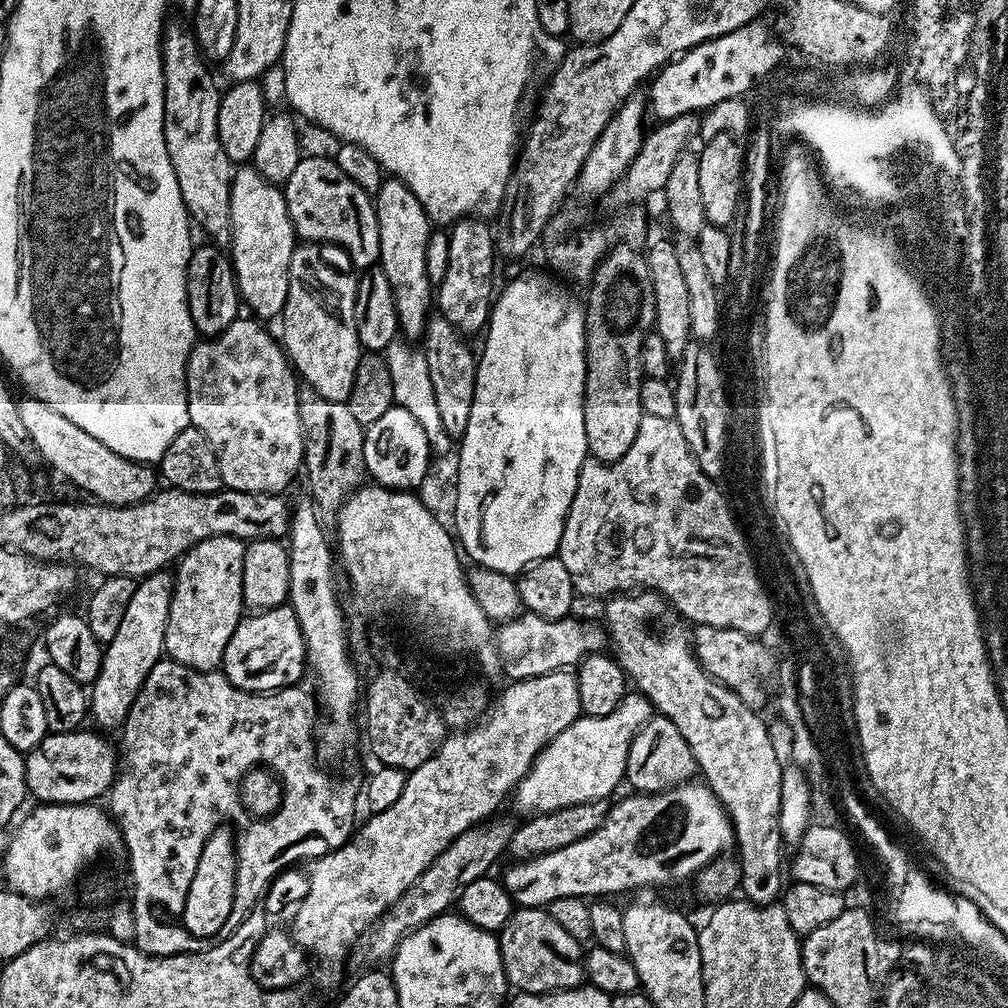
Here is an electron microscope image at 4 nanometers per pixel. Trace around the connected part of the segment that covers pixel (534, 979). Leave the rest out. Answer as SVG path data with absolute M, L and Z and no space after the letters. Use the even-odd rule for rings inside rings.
M517 907L512 916L504 923L498 933L502 966L509 985L517 993L530 992L542 995L548 992L570 991L577 989L585 983L585 961L582 959L582 946L580 940L570 938L554 918L550 918L547 908L522 908Z

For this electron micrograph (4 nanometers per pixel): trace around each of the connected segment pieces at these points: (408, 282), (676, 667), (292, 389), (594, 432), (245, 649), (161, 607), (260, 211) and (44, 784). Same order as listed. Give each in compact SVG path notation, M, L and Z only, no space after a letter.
M395 178L384 179L382 186L374 194L374 203L380 239L378 266L386 274L390 290L394 294L399 331L408 338L423 337L430 315L428 307L433 307L434 304L434 285L426 274L426 242L430 235L428 215L422 202L414 198L414 190L410 190L406 182Z
M647 590L637 591L635 594L617 594L607 601L608 604L604 608L604 620L602 619L603 627L606 629L607 639L610 641L611 651L614 653L614 658L620 663L620 668L624 671L625 677L634 683L635 691L640 695L645 696L651 702L653 709L658 710L659 715L665 716L670 722L674 722L674 726L678 726L678 730L682 734L682 738L686 738L686 742L690 746L690 750L696 759L696 767L702 773L703 783L707 784L709 788L715 792L716 797L719 798L720 803L725 808L732 823L734 842L736 850L739 850L738 863L740 866L741 877L738 881L738 886L741 895L751 901L754 905L770 905L777 903L784 889L784 881L782 882L782 850L784 851L784 843L782 841L781 828L779 828L779 814L781 804L781 784L784 773L783 763L775 756L774 746L771 745L771 738L769 736L769 725L760 721L755 711L749 708L747 704L743 704L738 698L738 694L734 694L728 689L725 684L719 684L713 680L699 663L691 655L676 656L676 644L680 644L684 640L684 635L687 634L689 625L686 623L683 616L668 603L664 597L659 596L657 592L649 592Z
M237 318L222 330L222 334L211 338L200 338L195 341L186 362L186 374L184 375L184 391L188 394L188 423L193 428L202 430L206 434L206 442L210 442L210 450L214 450L214 458L218 458L218 470L222 470L222 482L225 489L233 488L239 492L274 492L283 493L284 487L296 476L296 471L301 471L304 463L304 431L302 430L302 418L298 414L298 402L300 401L301 385L293 369L288 353L284 351L281 341L276 340L267 332L265 325L256 318Z
M620 242L596 265L588 288L588 300L584 304L584 425L586 426L586 446L588 456L601 460L603 464L613 464L634 446L638 426L645 415L640 400L642 373L640 351L642 342L653 331L656 322L654 310L654 286L648 269L648 257L643 251L631 248L631 243Z
M291 606L245 615L234 634L230 634L222 671L230 683L248 692L275 692L295 685L299 681L296 679L306 672L306 649L300 623Z
M163 570L143 577L137 583L134 595L130 597L130 602L126 606L126 614L122 617L122 623L118 625L118 634L104 648L104 657L100 673L95 682L90 686L90 716L94 721L101 724L99 727L119 729L128 716L130 706L150 670L165 655L164 643L166 642L166 622L170 618L170 602L172 601L172 585L174 576L171 571Z
M240 166L232 173L230 186L230 259L236 275L236 288L245 309L253 317L269 322L283 313L286 290L290 286L290 258L298 237L286 210L286 198L254 166Z
M99 731L84 732L49 732L24 756L24 787L33 801L41 804L86 804L99 801L99 796L109 791L113 780L118 775L116 769L116 752L112 744Z

